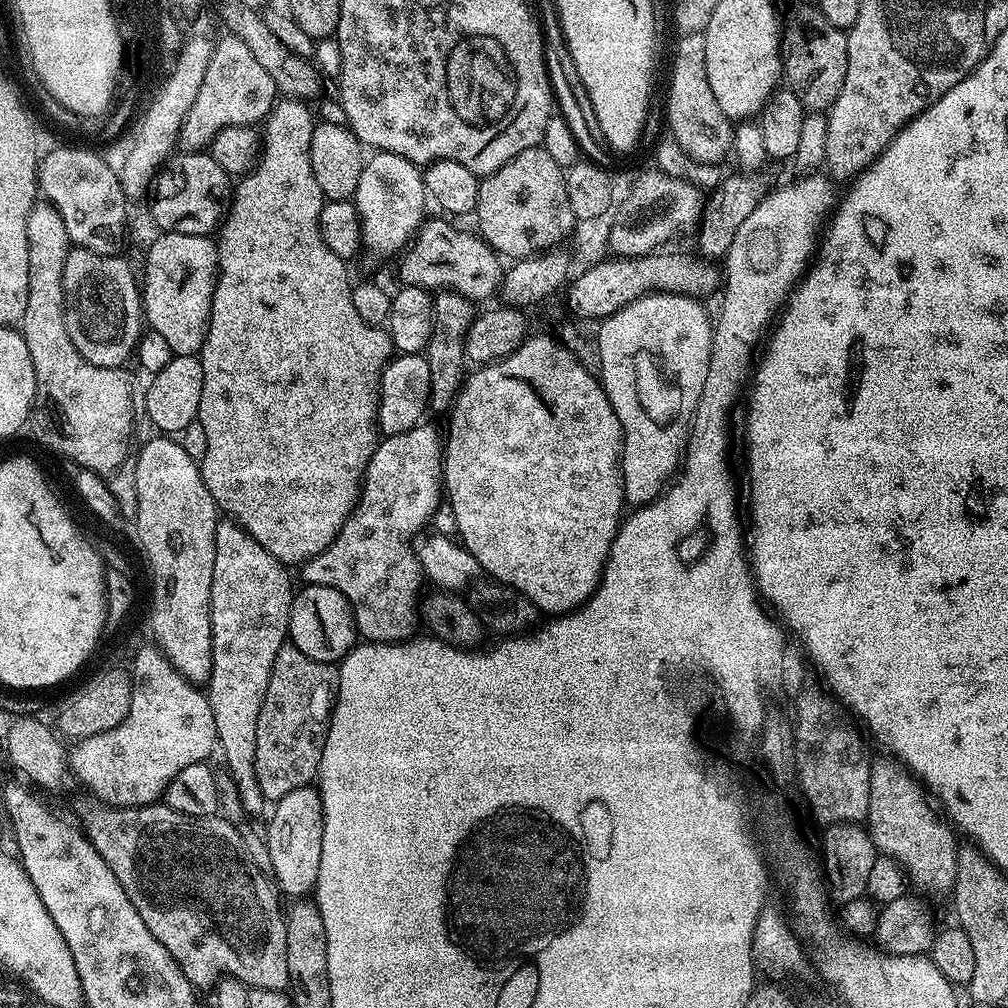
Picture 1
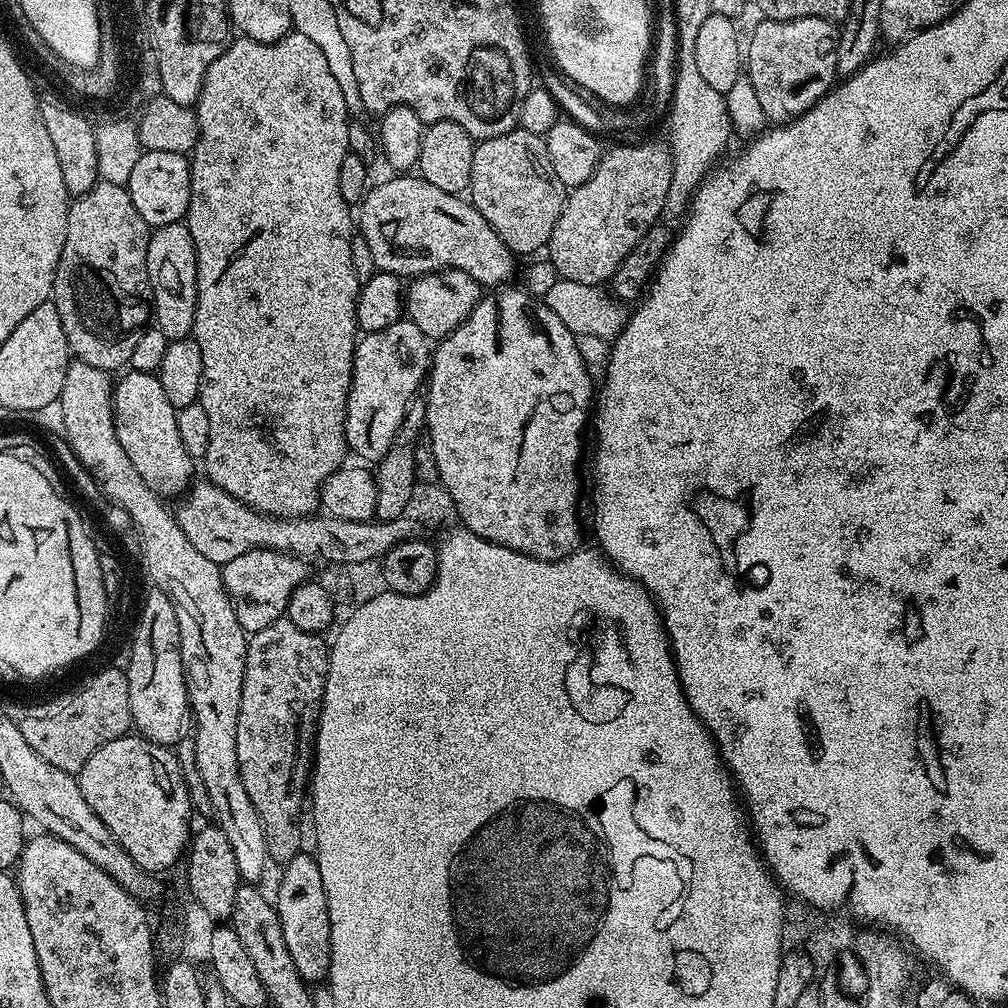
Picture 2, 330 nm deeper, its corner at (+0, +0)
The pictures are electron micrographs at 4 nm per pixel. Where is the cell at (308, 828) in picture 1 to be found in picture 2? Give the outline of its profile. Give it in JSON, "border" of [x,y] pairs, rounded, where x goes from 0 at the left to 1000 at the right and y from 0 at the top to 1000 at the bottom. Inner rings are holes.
{"border":[[[305,844],[288,851],[280,859],[277,874],[273,878],[274,891],[272,898],[279,913],[280,926],[284,931],[284,938],[292,950],[296,966],[303,974],[320,973],[327,958],[327,907],[323,899],[323,882],[319,879],[319,866],[315,863],[313,848]]]}

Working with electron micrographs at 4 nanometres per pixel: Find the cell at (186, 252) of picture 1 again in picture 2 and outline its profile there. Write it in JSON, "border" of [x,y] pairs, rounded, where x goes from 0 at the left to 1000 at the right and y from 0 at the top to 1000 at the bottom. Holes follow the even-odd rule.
{"border":[[[186,221],[166,222],[148,233],[145,268],[151,279],[154,324],[165,331],[167,338],[188,336],[194,311],[194,249]]]}

